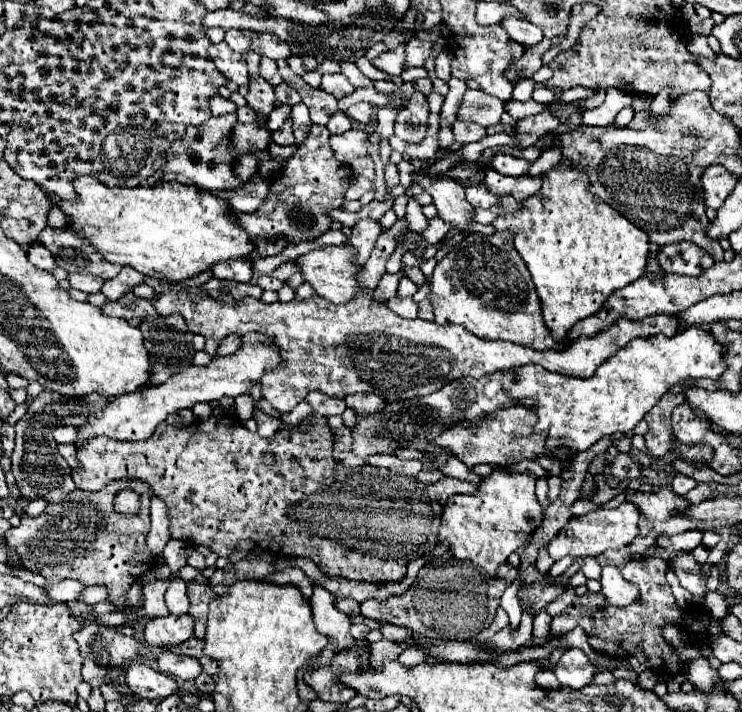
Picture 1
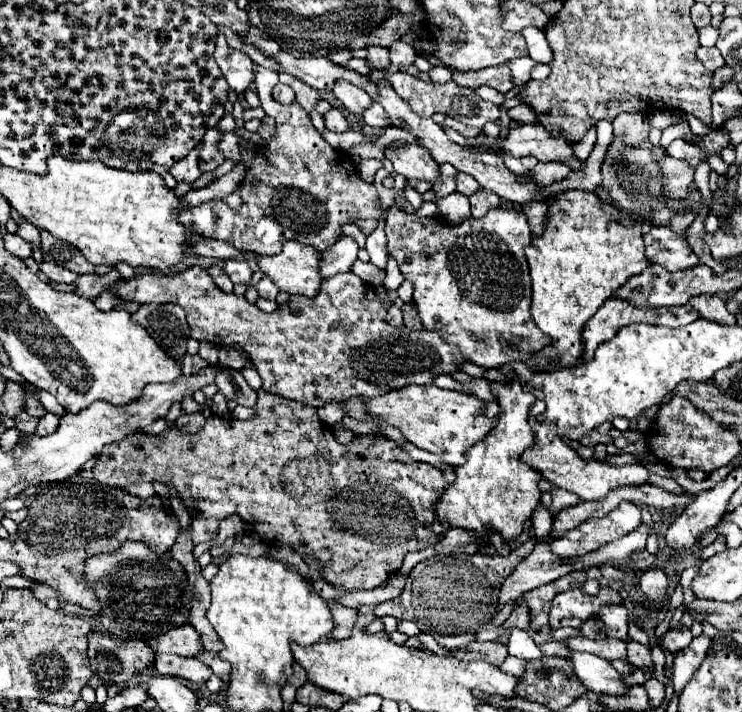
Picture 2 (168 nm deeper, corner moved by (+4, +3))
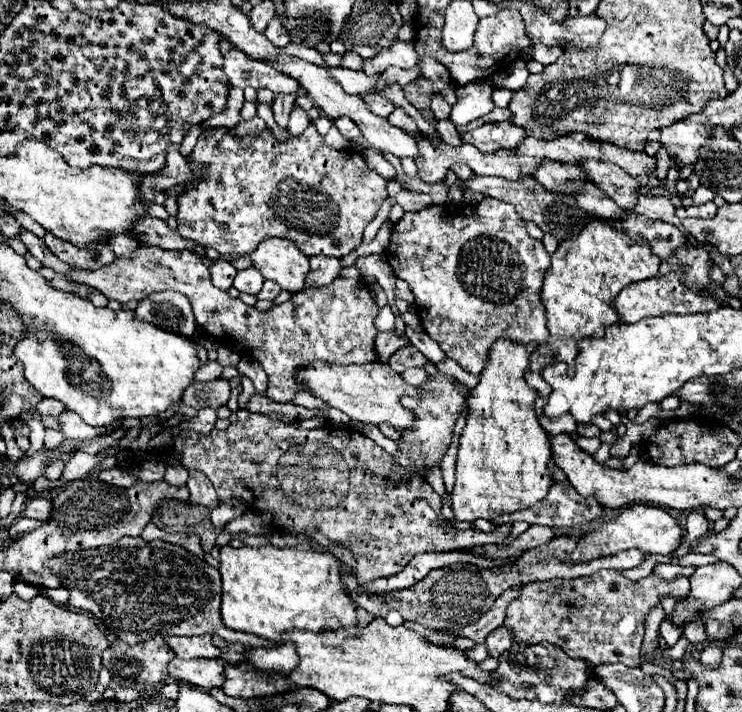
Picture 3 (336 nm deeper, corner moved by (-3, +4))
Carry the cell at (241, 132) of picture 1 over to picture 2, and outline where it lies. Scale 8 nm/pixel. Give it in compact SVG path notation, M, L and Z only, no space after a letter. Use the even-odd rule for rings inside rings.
M213 128L209 134L205 134L205 140L203 140L203 146L199 152L199 168L203 172L215 170L219 164L223 164L225 158L221 154L221 150L217 148L221 138L223 138L223 132L219 128Z

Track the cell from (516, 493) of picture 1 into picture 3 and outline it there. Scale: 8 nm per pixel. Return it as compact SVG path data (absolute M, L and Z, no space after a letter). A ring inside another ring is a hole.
M498 337L488 351L488 361L484 363L478 385L466 397L468 417L460 433L460 447L456 457L456 485L452 491L452 511L456 521L472 523L478 517L490 521L506 511L528 509L534 503L542 501L554 483L548 471L548 461L552 457L550 439L534 413L536 391L524 379L528 359L536 347L538 345L534 341L528 345L520 345L508 337Z

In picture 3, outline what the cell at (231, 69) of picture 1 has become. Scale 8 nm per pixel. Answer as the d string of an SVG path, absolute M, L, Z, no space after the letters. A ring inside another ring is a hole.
M228 39L220 41L220 53L224 57L224 73L232 87L254 87L270 89L272 93L296 93L298 83L292 77L272 69L266 61L254 61L236 49Z

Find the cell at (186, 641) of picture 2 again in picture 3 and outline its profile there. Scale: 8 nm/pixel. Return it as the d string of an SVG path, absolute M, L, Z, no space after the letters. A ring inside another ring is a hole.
M212 635L192 637L168 637L168 645L180 659L218 659L220 649L212 643Z

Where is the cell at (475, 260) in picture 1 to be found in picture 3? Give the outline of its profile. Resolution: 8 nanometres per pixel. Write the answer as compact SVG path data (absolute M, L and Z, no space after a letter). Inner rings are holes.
M484 197L476 205L444 203L430 205L416 213L404 213L392 227L390 245L384 251L384 257L394 275L410 285L424 331L428 329L426 333L440 345L446 357L454 359L464 371L478 375L480 369L484 369L488 349L500 333L520 343L546 341L546 307L542 305L540 291L544 273L550 267L550 255L542 241L528 235L524 221L516 217L512 205L496 201L494 197Z

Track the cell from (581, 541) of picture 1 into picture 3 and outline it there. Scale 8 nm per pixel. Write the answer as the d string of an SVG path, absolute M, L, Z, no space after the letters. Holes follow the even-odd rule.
M634 505L634 507L624 509L618 515L618 519L606 523L602 529L580 537L572 553L572 563L588 563L592 559L616 555L626 549L638 549L644 555L650 555L650 553L670 555L680 543L682 543L682 529L670 513L666 513L660 507L652 507L652 505Z

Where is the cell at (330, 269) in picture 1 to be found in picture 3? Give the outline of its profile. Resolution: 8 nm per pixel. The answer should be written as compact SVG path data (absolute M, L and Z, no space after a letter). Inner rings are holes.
M268 237L250 253L250 259L264 279L278 283L290 293L302 289L308 273L308 257L304 257L296 245L278 237Z

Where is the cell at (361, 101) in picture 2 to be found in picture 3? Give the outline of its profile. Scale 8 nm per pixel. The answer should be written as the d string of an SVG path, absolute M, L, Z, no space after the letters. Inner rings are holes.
M364 95L364 103L372 109L372 113L380 117L388 117L394 111L394 105L384 95Z

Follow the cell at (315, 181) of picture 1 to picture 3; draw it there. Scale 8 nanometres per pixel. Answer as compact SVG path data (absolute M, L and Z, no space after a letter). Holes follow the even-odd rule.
M310 125L300 137L290 137L288 143L280 143L276 141L276 137L270 133L270 129L264 129L262 133L258 135L246 135L246 137L238 137L238 135L230 135L226 129L210 129L206 131L194 151L190 153L188 157L188 165L192 169L192 175L194 179L190 183L184 185L184 193L178 195L178 213L176 213L176 221L178 221L178 233L184 237L184 239L190 239L194 241L196 245L202 245L202 247L212 247L216 249L220 255L222 253L236 253L236 255L248 255L252 253L260 241L268 239L268 237L284 237L288 241L292 241L306 257L314 257L314 255L326 255L326 257L346 257L350 255L364 239L364 227L376 217L382 201L388 197L386 195L386 179L380 177L374 169L370 169L364 161L364 157L356 151L336 151L332 147L328 147L324 143L324 137L316 131L314 125Z

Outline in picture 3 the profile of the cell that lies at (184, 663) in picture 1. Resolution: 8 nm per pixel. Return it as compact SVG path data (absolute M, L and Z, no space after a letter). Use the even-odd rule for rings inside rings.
M174 657L168 665L170 677L194 687L212 689L224 685L224 667L216 659L208 661L184 661L180 657Z

